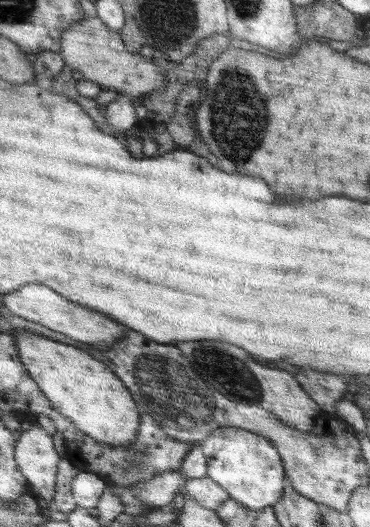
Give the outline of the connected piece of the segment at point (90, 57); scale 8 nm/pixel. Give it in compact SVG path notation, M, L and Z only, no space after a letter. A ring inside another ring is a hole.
M85 17L71 25L61 37L61 51L65 64L84 78L99 83L106 90L116 90L133 100L160 91L167 83L167 73L153 59L147 61L139 51L129 50L120 32L110 29L98 17Z

